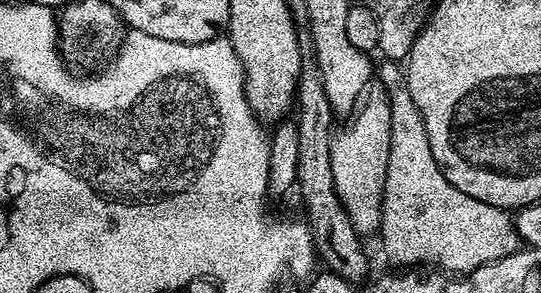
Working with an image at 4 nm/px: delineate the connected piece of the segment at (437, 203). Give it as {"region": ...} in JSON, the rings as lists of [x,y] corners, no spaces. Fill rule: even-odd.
{"region":[[[382,60],[380,64],[379,81],[387,90],[391,103],[391,151],[381,200],[379,238],[386,255],[397,264],[394,266],[432,267],[449,275],[464,275],[518,252],[519,238],[514,218],[504,209],[471,199],[471,195],[463,195],[463,191],[452,185],[435,163],[435,155],[431,155],[431,143],[427,139],[427,127],[423,127],[423,115],[419,107],[415,107],[415,99],[411,99],[411,91],[405,84],[404,68],[395,61]]]}

